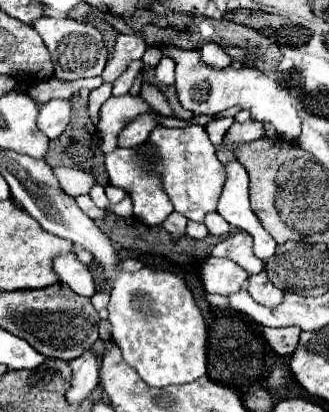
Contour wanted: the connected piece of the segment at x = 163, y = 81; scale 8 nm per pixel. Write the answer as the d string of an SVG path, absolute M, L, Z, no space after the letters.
M162 57L154 69L154 83L156 85L174 85L174 61L170 57Z

